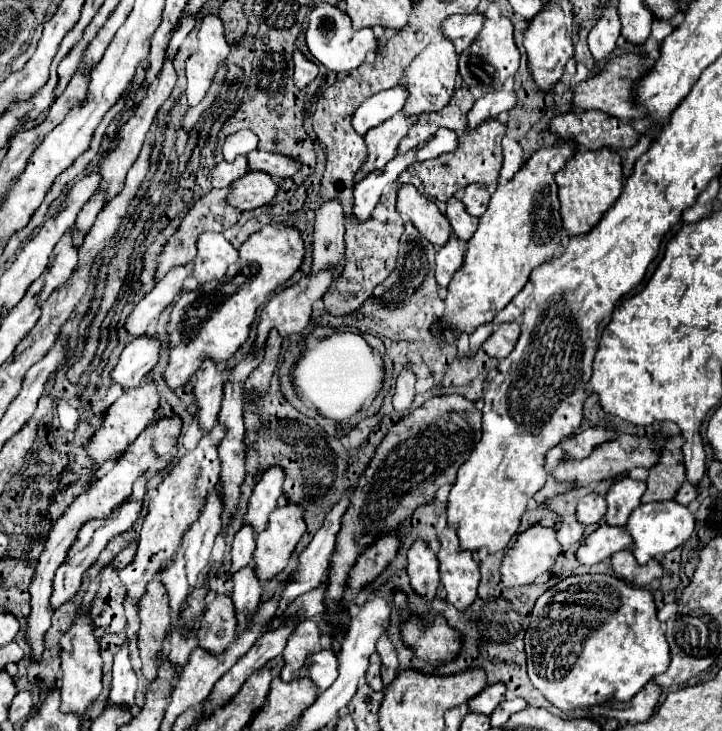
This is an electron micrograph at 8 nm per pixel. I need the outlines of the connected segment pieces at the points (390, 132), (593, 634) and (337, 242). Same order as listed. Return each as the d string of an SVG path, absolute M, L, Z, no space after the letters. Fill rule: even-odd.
M397 113L381 125L369 129L363 137L367 145L367 161L363 163L363 169L357 171L355 181L361 181L373 169L383 169L397 155L397 145L413 123L417 123L417 117L405 117L403 113Z
M573 575L545 591L533 607L531 625L525 635L525 651L531 683L549 703L565 713L607 701L631 701L669 665L669 645L651 593L625 585L625 581L611 575Z
M331 199L315 209L315 231L313 231L313 271L333 267L343 269L345 253L345 213L337 199Z

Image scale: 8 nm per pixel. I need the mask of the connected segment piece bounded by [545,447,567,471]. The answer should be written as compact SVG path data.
M555 447L555 449L551 449L549 451L549 455L547 455L547 465L545 465L545 469L547 471L553 471L555 469L555 465L557 463L561 463L561 459L565 459L567 455L565 455L565 451L561 449L561 447Z

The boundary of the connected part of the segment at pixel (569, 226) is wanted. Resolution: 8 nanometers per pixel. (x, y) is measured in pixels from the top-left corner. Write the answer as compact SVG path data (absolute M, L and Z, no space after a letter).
M605 147L595 151L577 151L565 167L555 175L559 187L559 201L561 201L561 217L563 227L569 235L581 235L591 231L603 213L615 203L617 195L623 189L623 171L621 171L621 157L617 151Z

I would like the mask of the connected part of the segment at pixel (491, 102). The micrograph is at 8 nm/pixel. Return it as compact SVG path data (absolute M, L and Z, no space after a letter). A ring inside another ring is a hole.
M493 91L483 95L481 99L477 99L477 103L473 105L473 109L467 115L467 125L473 129L477 127L481 121L489 119L489 117L497 117L503 111L513 109L517 103L517 95L513 91Z

